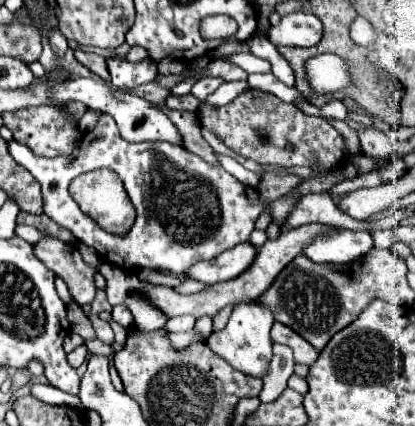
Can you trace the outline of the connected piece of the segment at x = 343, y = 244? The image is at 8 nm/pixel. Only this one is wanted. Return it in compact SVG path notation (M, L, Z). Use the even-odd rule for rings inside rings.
M337 228L331 236L317 236L313 244L307 246L305 256L313 262L327 264L347 264L365 256L373 248L373 238L365 230L345 230Z

